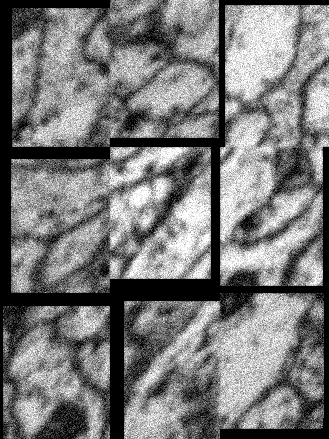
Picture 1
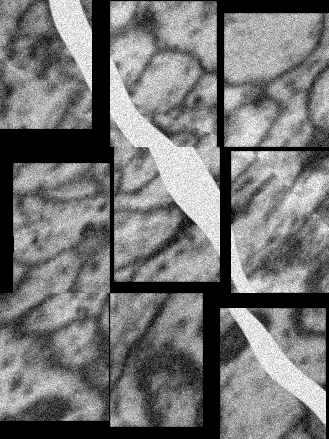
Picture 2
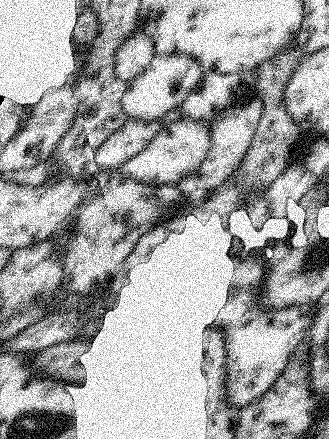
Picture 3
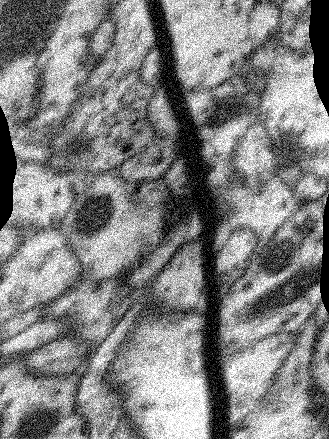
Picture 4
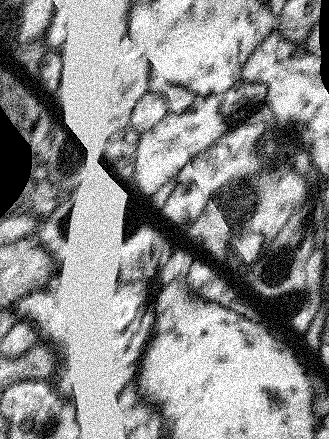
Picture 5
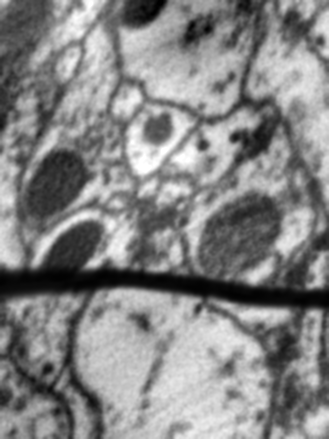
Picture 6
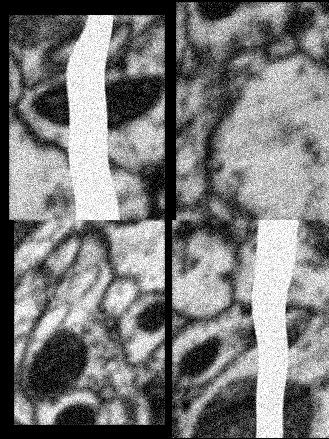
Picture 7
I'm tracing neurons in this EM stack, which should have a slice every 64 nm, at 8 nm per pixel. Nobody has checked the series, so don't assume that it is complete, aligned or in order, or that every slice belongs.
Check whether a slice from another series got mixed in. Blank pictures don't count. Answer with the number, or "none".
none

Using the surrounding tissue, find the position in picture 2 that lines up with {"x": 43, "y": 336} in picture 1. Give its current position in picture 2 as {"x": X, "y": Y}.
{"x": 27, "y": 322}

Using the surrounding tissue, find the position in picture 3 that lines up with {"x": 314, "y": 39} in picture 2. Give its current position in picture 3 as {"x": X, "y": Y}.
{"x": 294, "y": 35}

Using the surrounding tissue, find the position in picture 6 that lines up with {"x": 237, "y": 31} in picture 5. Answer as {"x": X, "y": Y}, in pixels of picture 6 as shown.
{"x": 241, "y": 43}

